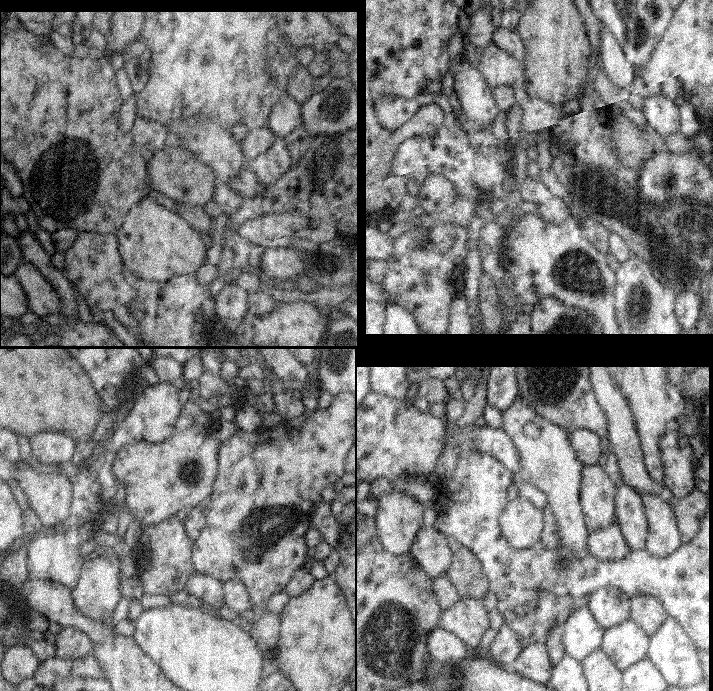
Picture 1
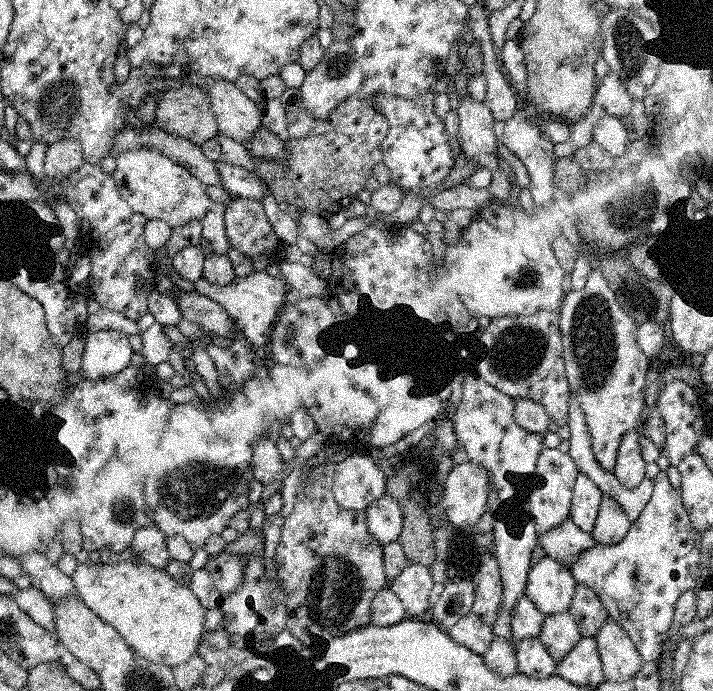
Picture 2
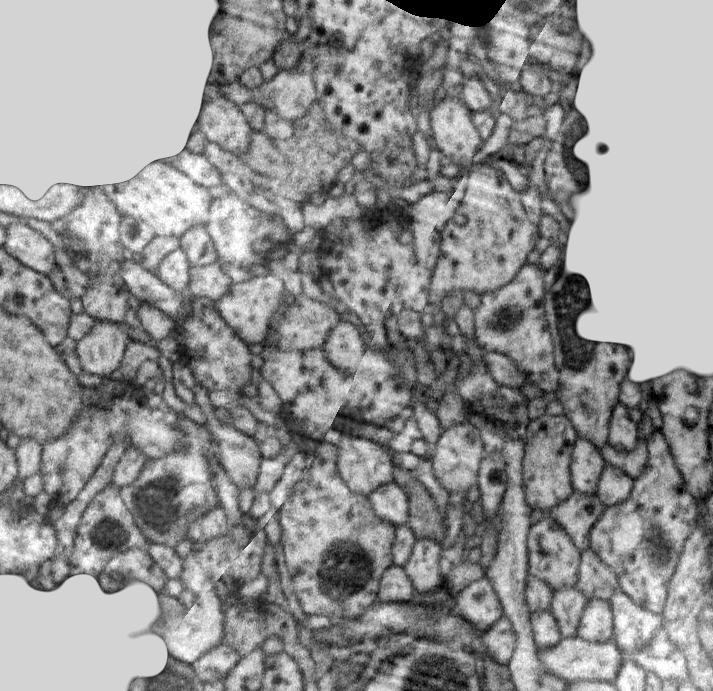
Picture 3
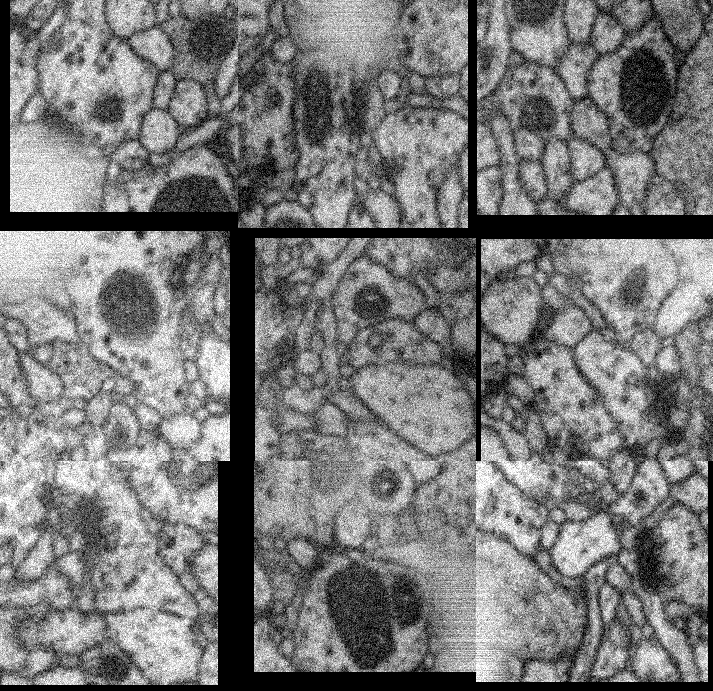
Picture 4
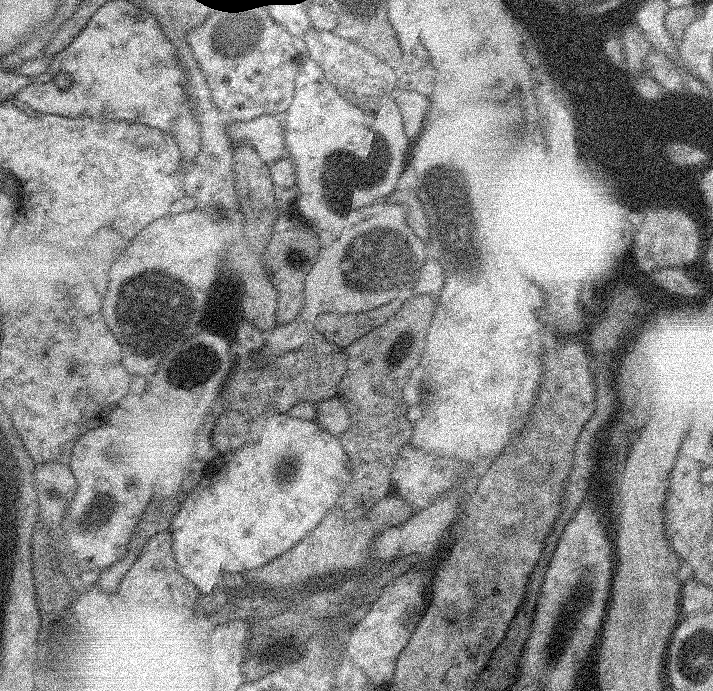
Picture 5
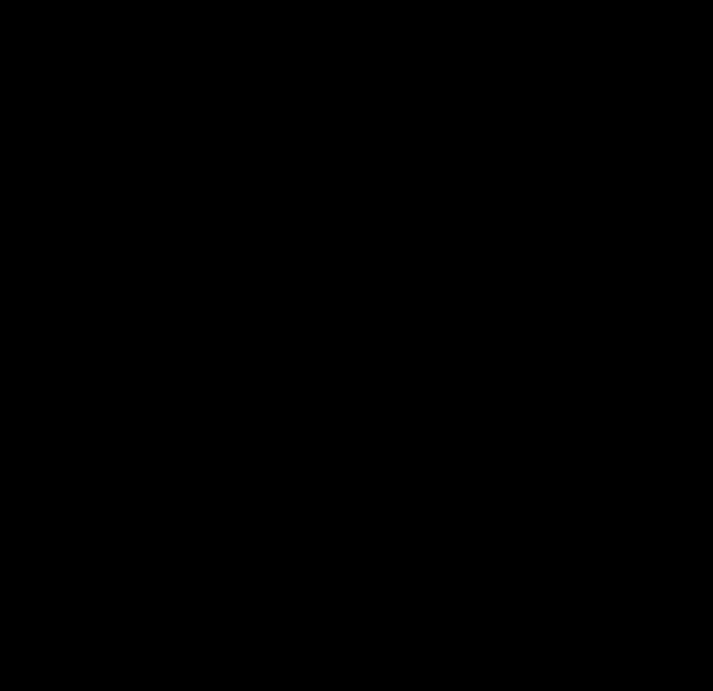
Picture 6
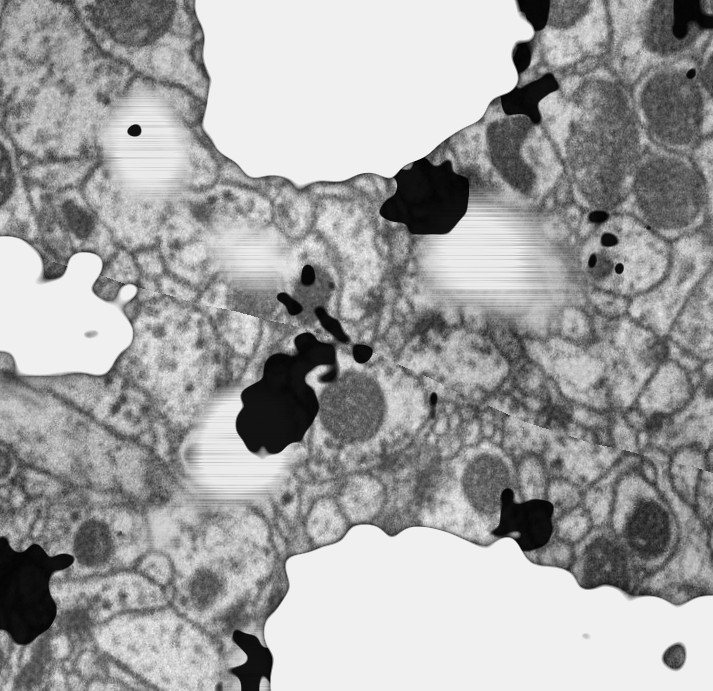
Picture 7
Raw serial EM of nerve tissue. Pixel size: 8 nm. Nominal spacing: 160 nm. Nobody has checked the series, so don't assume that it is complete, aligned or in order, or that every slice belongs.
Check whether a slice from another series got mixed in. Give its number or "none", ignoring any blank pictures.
5

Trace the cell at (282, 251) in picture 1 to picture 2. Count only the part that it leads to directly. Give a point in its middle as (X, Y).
(249, 228)

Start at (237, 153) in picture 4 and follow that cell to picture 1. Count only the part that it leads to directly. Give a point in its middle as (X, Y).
(534, 663)

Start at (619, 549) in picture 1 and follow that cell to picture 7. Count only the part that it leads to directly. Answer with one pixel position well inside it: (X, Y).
(557, 559)

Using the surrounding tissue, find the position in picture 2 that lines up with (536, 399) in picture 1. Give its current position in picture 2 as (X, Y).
(505, 369)

